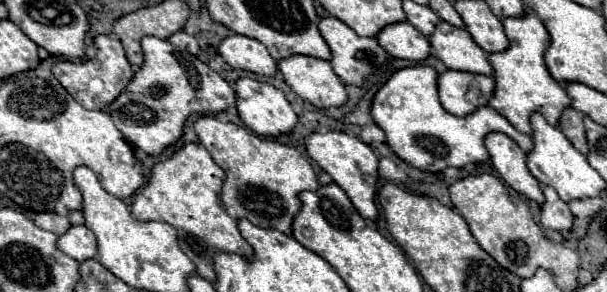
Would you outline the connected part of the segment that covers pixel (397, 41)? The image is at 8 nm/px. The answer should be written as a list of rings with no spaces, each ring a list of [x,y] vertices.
[[[399,21],[383,27],[375,39],[389,55],[397,59],[421,61],[431,51],[429,39],[423,33],[419,33],[409,21]]]

